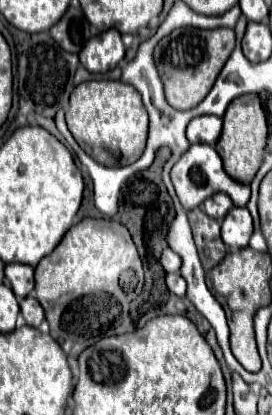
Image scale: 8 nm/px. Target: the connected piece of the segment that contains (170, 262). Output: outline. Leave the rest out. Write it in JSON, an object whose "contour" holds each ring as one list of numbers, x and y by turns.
{"contour":[[165,248,165,250,163,250,163,256,161,256,161,264,163,264,165,272,179,272,179,268,181,268,181,258,179,258,179,254,175,254,171,248]]}

